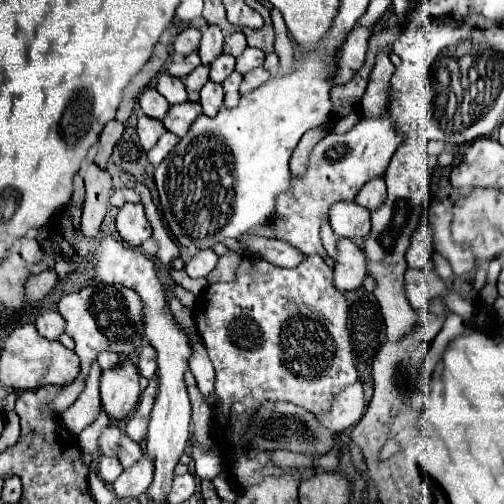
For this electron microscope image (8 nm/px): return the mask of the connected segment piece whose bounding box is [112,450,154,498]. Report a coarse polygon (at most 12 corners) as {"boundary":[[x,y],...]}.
{"boundary":[[144,450],[112,486],[120,498],[134,498],[148,490],[154,476],[152,456]]}

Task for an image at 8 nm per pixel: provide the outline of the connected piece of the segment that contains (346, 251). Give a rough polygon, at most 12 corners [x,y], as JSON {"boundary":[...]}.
{"boundary":[[338,240],[334,286],[356,290],[366,278],[362,250]]}

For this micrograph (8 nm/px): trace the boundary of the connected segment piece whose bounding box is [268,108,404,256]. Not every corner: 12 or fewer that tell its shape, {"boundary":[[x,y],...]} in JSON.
{"boundary":[[388,108],[328,132],[276,196],[274,238],[324,256],[330,204],[382,176],[402,140]]}

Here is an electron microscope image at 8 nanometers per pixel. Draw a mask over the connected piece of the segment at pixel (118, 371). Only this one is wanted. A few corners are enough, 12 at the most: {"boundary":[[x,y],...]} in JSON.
{"boundary":[[128,360],[102,372],[102,408],[126,418],[140,396],[138,368]]}

